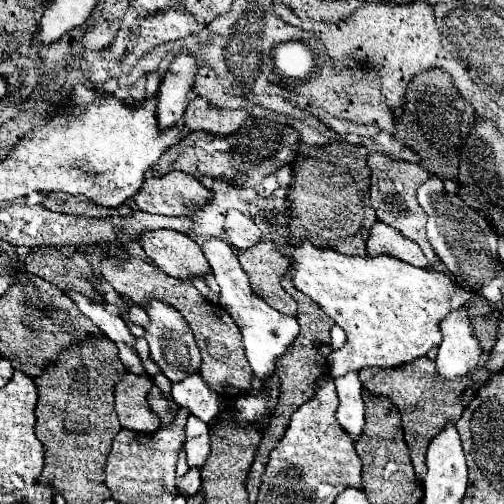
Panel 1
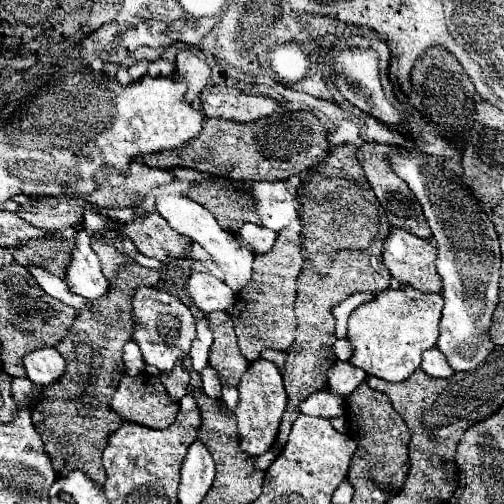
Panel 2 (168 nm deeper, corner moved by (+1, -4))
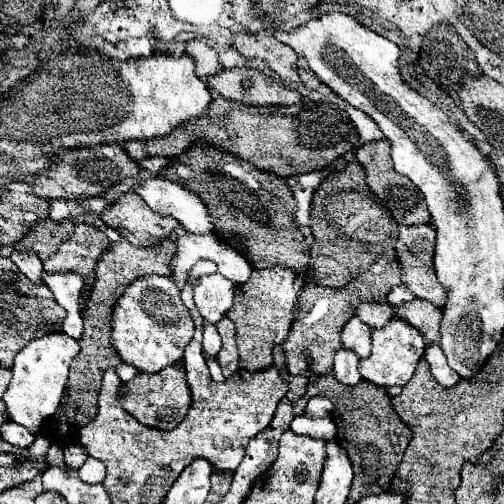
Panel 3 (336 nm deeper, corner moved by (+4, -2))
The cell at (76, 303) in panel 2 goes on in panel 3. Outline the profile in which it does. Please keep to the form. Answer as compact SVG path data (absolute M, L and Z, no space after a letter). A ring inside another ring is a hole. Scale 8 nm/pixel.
M12 252L12 262L18 266L18 270L30 280L30 282L42 282L42 276L44 276L44 266L42 266L42 260L32 254L32 252Z

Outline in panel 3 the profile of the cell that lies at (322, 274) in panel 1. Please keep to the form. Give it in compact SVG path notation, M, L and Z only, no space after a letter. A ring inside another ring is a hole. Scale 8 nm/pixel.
M394 316L384 328L372 328L372 354L368 358L360 358L358 370L364 380L370 380L378 386L404 386L412 378L418 360L424 356L424 348L424 334L404 318Z

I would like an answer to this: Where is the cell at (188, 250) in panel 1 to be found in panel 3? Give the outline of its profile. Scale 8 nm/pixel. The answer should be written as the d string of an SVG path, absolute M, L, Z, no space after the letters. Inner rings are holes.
M136 192L122 194L100 214L100 218L106 226L140 248L156 246L160 238L168 238L178 226L174 218L156 216Z

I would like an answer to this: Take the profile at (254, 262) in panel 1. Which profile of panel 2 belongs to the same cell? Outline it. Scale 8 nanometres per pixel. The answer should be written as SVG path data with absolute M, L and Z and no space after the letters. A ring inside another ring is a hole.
M293 230L279 232L275 246L261 256L255 256L253 276L247 282L247 288L237 296L237 304L229 310L229 316L235 326L235 334L239 340L241 354L253 362L261 356L265 348L287 350L293 344L297 318L293 312L293 304L297 298L297 278L303 270L301 256L301 238Z

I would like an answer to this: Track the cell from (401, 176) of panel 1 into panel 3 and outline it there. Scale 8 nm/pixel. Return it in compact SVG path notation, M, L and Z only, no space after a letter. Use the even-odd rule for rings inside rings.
M376 140L376 142L368 142L368 144L360 146L356 150L356 160L366 170L366 182L370 186L370 190L382 200L382 204L390 210L390 214L394 216L394 220L398 224L408 224L408 226L430 224L430 214L426 210L426 202L424 202L420 190L412 182L408 182L408 178L404 178L402 174L396 174L396 170L392 170L388 140Z

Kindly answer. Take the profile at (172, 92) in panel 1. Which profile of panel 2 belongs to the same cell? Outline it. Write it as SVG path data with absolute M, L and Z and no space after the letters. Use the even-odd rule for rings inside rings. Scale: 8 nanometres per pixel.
M181 50L175 62L177 62L177 74L189 82L187 102L193 102L205 86L211 86L211 68L191 50Z

